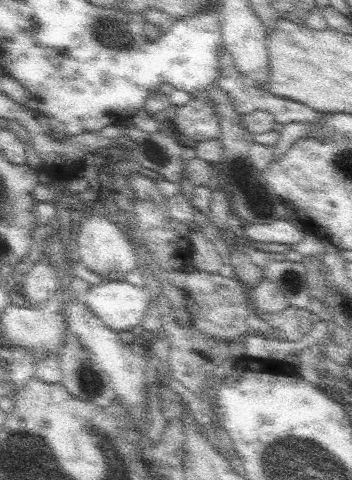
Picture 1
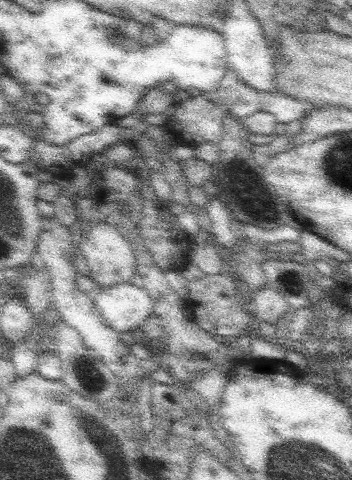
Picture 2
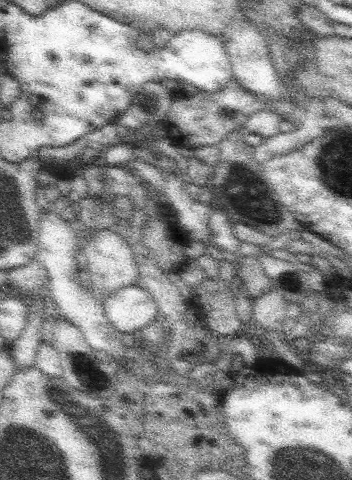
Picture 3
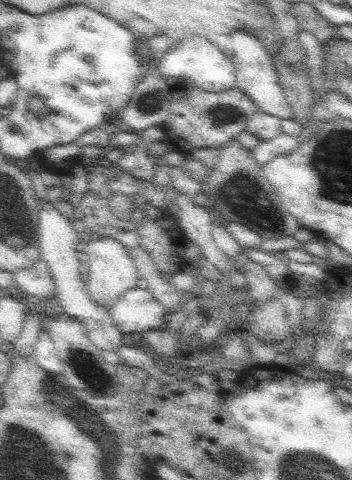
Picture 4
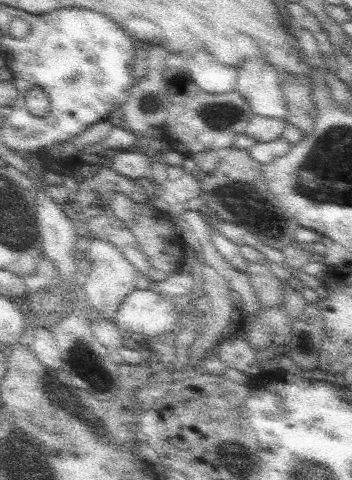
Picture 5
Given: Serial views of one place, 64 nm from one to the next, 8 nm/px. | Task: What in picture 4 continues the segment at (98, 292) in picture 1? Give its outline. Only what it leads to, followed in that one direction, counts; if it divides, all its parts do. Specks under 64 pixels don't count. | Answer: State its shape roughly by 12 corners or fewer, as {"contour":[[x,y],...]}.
{"contour":[[149,288],[127,290],[109,310],[123,334],[159,330],[169,310]]}

